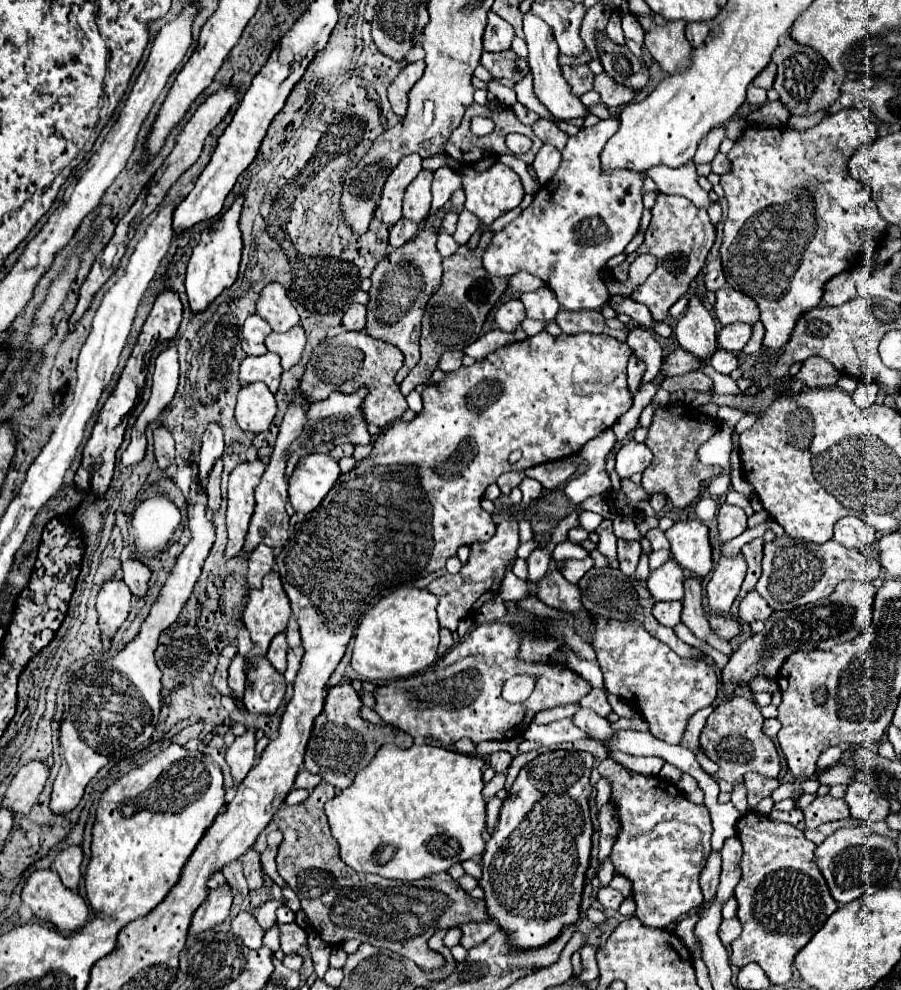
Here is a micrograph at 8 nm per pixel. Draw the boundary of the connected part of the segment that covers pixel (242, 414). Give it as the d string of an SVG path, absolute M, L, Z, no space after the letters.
M260 383L244 385L238 393L236 423L246 433L262 433L270 427L276 415L274 393Z

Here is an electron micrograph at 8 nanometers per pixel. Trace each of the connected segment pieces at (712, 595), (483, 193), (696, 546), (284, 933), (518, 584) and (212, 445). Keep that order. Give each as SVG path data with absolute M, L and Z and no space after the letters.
M742 553L734 557L720 557L718 565L712 571L712 577L706 585L708 607L714 615L728 615L730 607L744 583L746 563Z
M500 161L494 163L484 173L476 173L474 169L464 169L462 179L464 179L464 193L466 193L466 209L470 213L474 213L484 227L490 227L500 215L504 215L510 209L518 207L522 197L524 197L520 177Z
M678 521L666 531L666 537L670 541L670 551L682 569L696 573L698 577L706 577L710 573L710 531L702 521Z
M276 923L278 931L280 931L280 943L282 943L282 951L286 955L290 953L298 953L300 957L306 957L308 951L308 935L306 931L298 925L298 923Z
M513 560L507 567L506 573L504 573L504 581L502 581L502 589L500 589L500 597L504 601L516 601L516 599L522 599L528 591L528 583L524 579L518 579L514 573L512 573L512 567L515 560Z
M208 425L204 437L202 437L202 449L198 453L198 481L204 489L204 481L208 481L208 473L212 471L212 465L216 459L222 459L224 455L224 439L222 429L218 425Z

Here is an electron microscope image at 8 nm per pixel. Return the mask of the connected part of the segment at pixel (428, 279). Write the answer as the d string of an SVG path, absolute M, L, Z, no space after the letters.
M422 229L404 247L392 251L372 273L372 289L368 301L368 323L366 333L396 345L404 353L404 365L396 373L396 381L402 383L404 377L420 361L420 319L430 295L440 287L442 279L442 257L436 251L438 229Z

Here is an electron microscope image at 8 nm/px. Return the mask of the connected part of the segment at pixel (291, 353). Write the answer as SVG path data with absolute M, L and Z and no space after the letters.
M296 325L286 333L270 333L266 337L266 349L282 357L284 369L290 369L300 361L304 353L304 345L306 345L306 333L302 325Z

